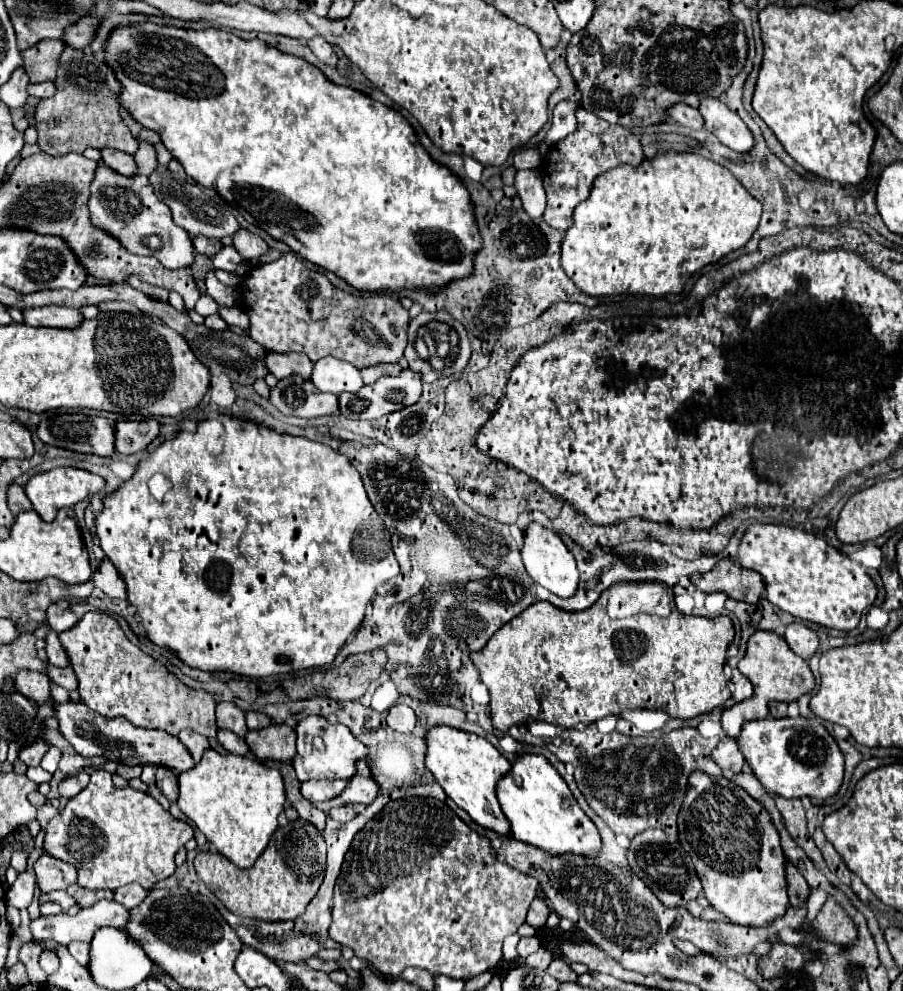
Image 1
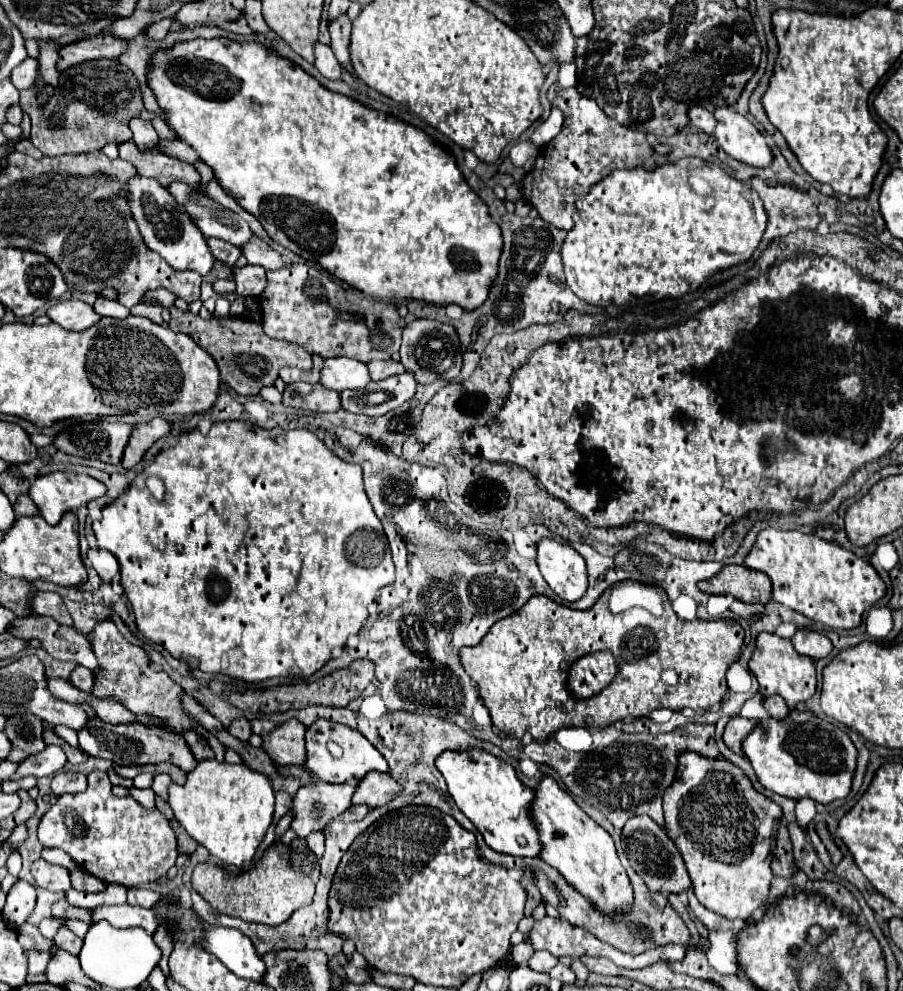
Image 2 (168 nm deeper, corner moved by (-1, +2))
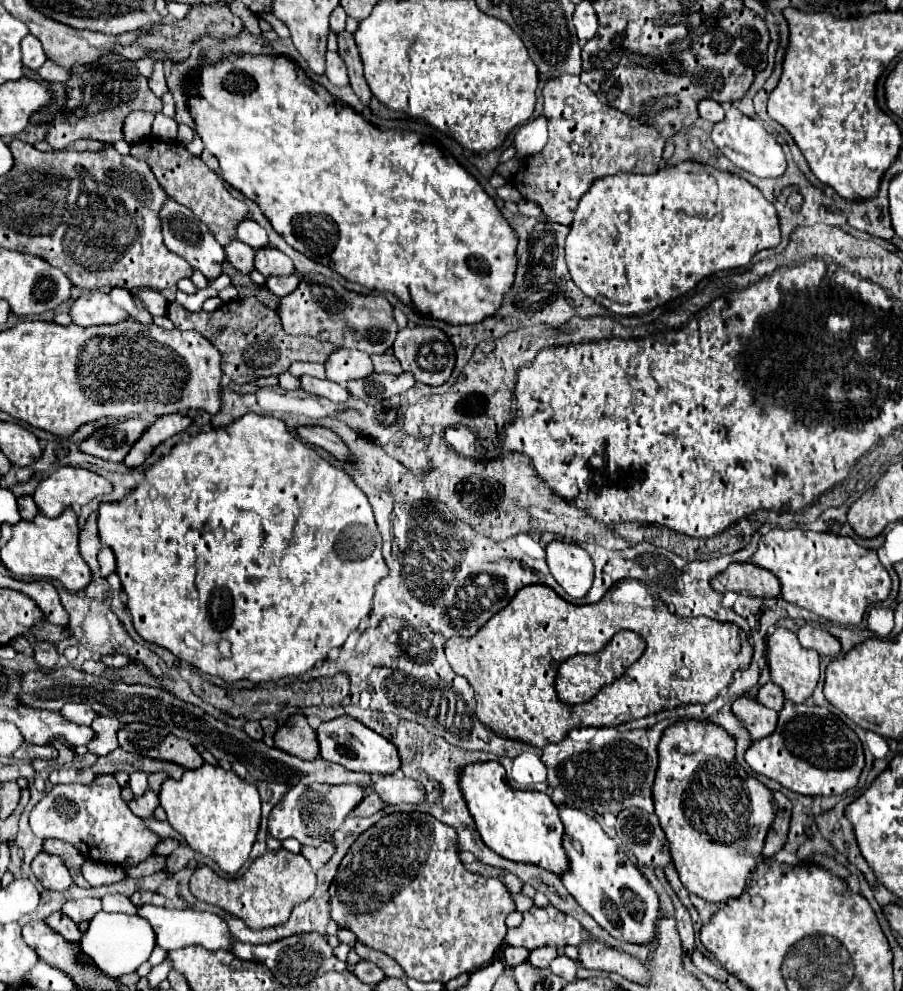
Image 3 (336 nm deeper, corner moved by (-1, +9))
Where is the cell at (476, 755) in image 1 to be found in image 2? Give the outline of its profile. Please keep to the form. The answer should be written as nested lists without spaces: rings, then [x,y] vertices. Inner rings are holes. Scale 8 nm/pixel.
[[[474,747],[466,751],[448,749],[440,753],[436,759],[436,767],[446,779],[454,803],[474,823],[474,827],[482,833],[484,841],[494,851],[516,855],[516,857],[536,857],[540,851],[540,843],[528,813],[532,789],[518,779],[516,769],[512,765],[492,755],[488,761],[476,761],[472,753]]]

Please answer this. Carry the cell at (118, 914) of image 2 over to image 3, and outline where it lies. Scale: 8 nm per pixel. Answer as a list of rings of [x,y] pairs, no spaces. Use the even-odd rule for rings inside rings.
[[[140,906],[138,916],[146,918],[156,934],[156,944],[162,946],[164,950],[178,950],[190,944],[202,944],[208,950],[226,950],[230,952],[232,936],[226,928],[226,924],[220,920],[220,916],[212,912],[198,912],[198,910],[170,910],[170,908],[160,908],[160,906]]]

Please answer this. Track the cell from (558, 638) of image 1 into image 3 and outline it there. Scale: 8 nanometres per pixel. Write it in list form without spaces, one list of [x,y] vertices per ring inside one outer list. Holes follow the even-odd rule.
[[[544,584],[520,588],[516,596],[510,600],[510,604],[500,612],[496,612],[476,636],[472,638],[454,636],[444,644],[444,652],[452,670],[458,676],[464,676],[474,688],[476,704],[478,704],[476,708],[478,720],[482,720],[482,724],[492,728],[496,734],[538,748],[552,742],[562,742],[568,736],[568,732],[574,728],[620,726],[634,718],[644,718],[648,714],[656,714],[666,708],[676,708],[686,704],[706,704],[714,700],[718,692],[730,684],[736,670],[748,668],[752,660],[752,644],[736,624],[724,624],[704,616],[680,620],[678,616],[670,614],[670,610],[662,602],[656,602],[654,608],[626,608],[622,604],[612,602],[608,594],[596,604],[578,606],[566,602],[552,588]],[[618,630],[634,630],[642,634],[646,640],[646,652],[624,674],[626,681],[630,682],[632,678],[632,682],[626,684],[624,678],[620,678],[614,684],[604,686],[598,692],[598,696],[594,696],[586,704],[568,706],[560,702],[554,688],[558,666],[568,656],[600,652]]]

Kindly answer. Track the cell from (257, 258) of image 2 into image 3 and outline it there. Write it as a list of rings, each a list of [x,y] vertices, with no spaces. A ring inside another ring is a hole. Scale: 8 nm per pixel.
[[[262,248],[262,252],[256,252],[256,270],[264,276],[290,276],[294,272],[294,264],[280,250]]]

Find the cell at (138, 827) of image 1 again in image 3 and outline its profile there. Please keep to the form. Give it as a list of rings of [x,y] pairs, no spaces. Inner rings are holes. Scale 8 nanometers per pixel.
[[[110,774],[96,776],[96,780],[90,784],[56,784],[34,806],[34,810],[30,814],[30,828],[38,838],[58,838],[58,840],[74,844],[80,850],[80,854],[90,862],[116,864],[116,866],[126,864],[126,870],[144,862],[146,858],[150,858],[154,846],[160,842],[160,836],[150,832],[146,828],[146,824],[142,822],[142,818],[132,814],[132,810],[128,808],[128,804],[120,796],[118,782]]]

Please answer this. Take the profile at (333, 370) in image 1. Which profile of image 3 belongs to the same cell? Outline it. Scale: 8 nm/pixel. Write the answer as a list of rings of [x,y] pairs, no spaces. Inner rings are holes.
[[[340,348],[338,352],[332,352],[326,360],[326,378],[338,382],[340,386],[346,386],[346,382],[350,380],[366,378],[372,372],[372,360],[366,352]]]

